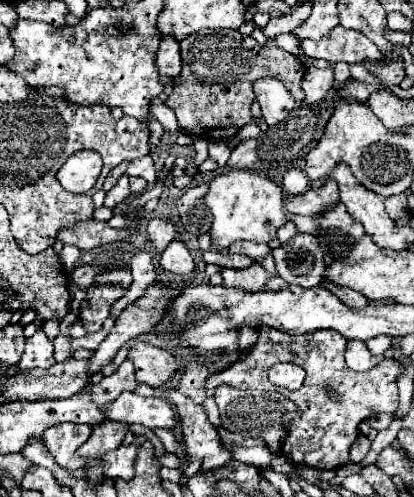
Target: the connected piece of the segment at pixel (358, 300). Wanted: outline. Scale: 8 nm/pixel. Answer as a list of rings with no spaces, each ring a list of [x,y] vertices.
[[[323,280],[321,284],[325,286],[325,290],[329,290],[331,294],[335,294],[343,304],[347,304],[351,308],[363,308],[363,306],[367,306],[367,298],[363,294],[355,292],[355,290],[347,290],[347,288],[341,288],[341,286],[331,286],[331,282],[327,282],[327,280]]]

